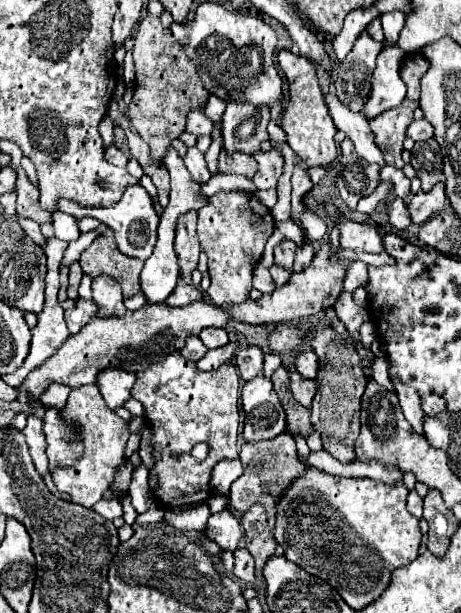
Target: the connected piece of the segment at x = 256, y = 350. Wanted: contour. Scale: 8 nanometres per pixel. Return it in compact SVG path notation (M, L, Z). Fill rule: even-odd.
M259 346L239 348L235 352L235 366L243 380L253 380L263 370L263 352Z

